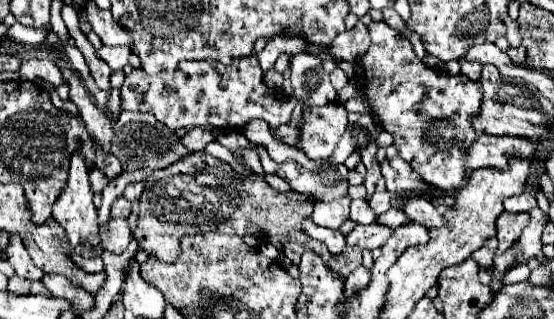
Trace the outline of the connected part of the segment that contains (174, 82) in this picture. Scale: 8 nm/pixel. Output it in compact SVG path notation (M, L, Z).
M251 55L233 59L229 65L213 59L181 61L173 73L161 71L153 77L145 75L141 69L133 69L133 73L125 77L121 99L125 111L153 113L155 119L173 131L197 125L243 131L251 119L263 119L271 129L277 129L291 123L293 111L293 97L279 99L277 91L273 93L273 89L263 83L259 61Z

